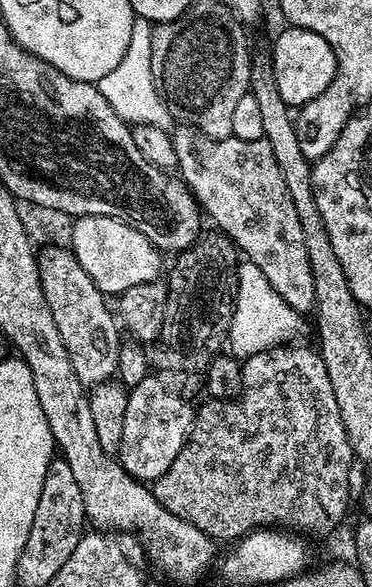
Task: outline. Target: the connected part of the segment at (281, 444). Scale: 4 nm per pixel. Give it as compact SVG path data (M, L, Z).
M283 344L281 346L269 346L264 352L256 352L251 358L242 362L242 390L239 392L236 400L206 400L201 407L197 407L194 415L194 426L190 429L190 434L186 437L184 448L180 448L180 456L176 456L176 460L172 460L172 468L168 468L168 472L164 472L164 476L160 476L152 484L152 489L156 500L160 500L160 504L164 504L164 508L168 508L168 512L172 512L172 516L180 516L180 520L188 520L188 524L192 524L196 528L200 528L200 532L204 532L209 538L221 540L221 538L230 538L229 540L241 540L244 535L251 534L253 530L259 528L281 528L291 532L297 532L302 536L311 536L310 534L330 534L342 521L346 518L346 509L350 506L350 469L356 466L354 457L354 449L348 440L348 432L344 432L344 420L340 420L340 408L336 404L336 392L332 392L332 380L328 380L328 368L324 368L324 360L321 353L317 349L314 350L310 346L294 346L298 344Z

